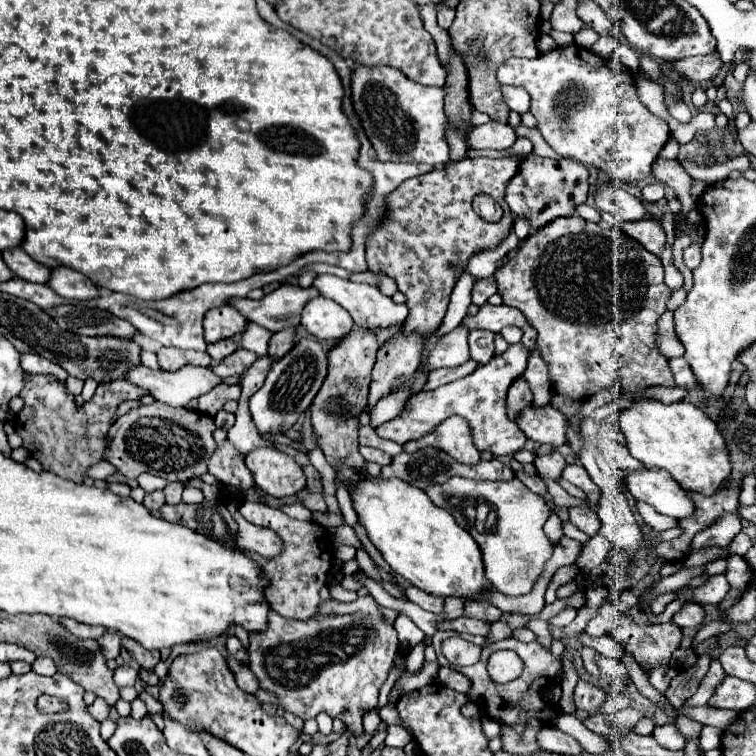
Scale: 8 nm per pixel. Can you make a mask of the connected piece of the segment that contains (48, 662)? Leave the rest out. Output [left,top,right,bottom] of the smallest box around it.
[32,657,56,675]

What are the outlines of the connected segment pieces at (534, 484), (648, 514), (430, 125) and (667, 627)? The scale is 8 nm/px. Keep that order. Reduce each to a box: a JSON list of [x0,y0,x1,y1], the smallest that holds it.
[[516,473,548,497],[634,501,678,531],[352,63,450,165],[614,619,682,671]]

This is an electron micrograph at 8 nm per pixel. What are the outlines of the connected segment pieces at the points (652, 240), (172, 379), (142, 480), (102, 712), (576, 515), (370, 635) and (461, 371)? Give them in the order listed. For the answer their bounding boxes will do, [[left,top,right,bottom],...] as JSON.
[[622,219,666,255],[124,365,220,407],[138,473,168,493],[88,697,110,721],[568,507,600,535],[250,595,398,735],[424,359,476,391]]

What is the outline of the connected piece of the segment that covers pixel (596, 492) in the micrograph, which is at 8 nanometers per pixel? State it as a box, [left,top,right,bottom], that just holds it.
[562,465,600,505]

